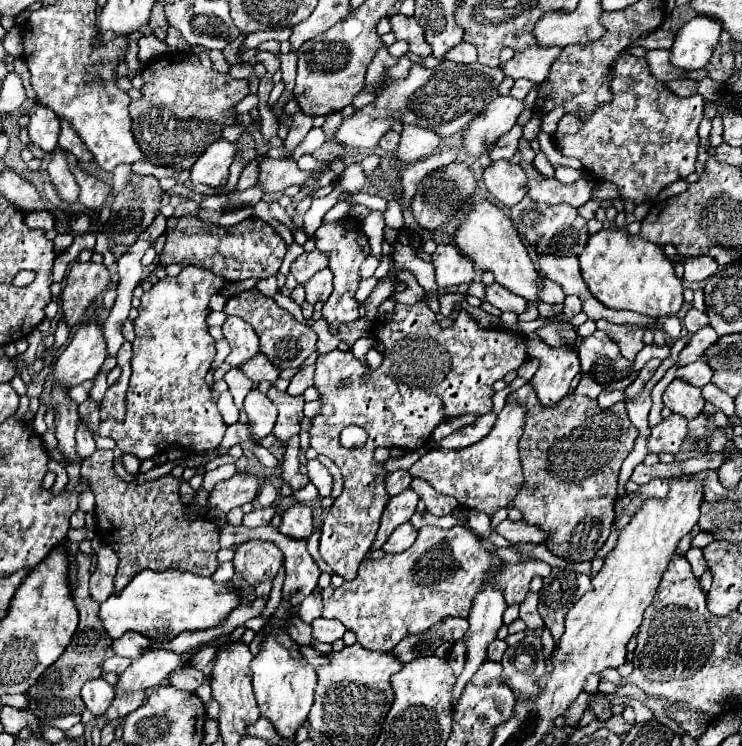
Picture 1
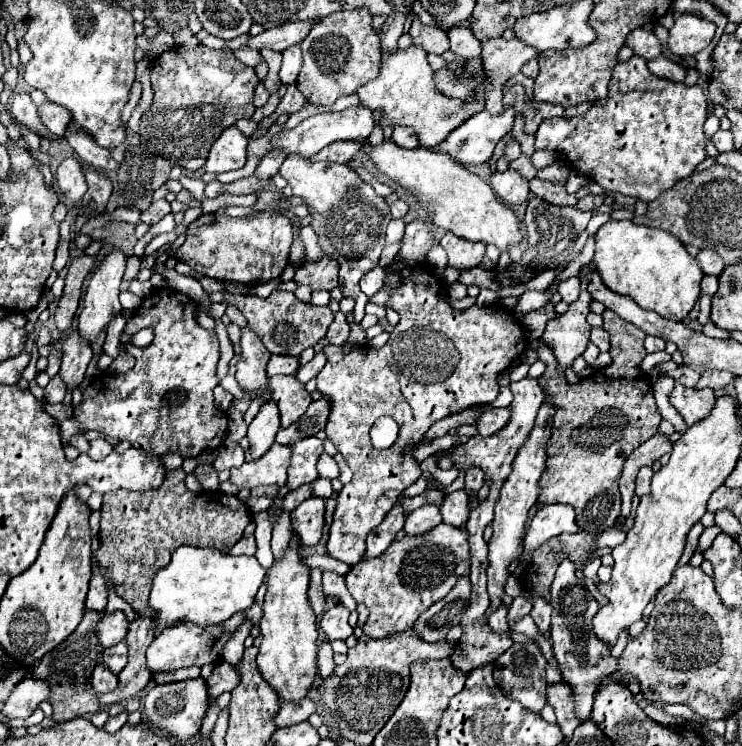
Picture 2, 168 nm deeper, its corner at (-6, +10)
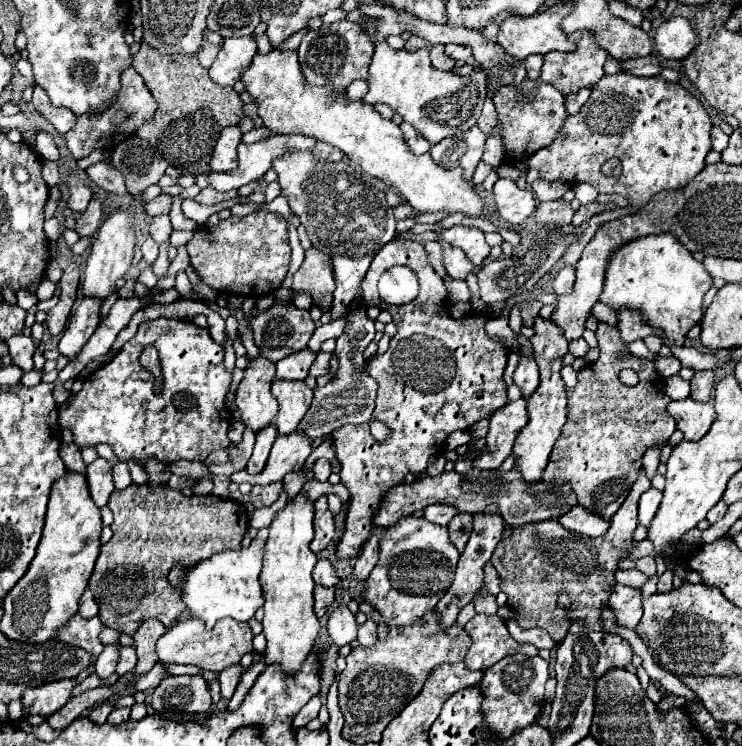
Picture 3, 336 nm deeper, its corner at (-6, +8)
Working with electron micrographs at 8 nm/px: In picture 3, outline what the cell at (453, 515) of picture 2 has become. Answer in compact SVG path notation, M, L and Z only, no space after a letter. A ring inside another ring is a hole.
M467 513L455 515L455 519L447 525L447 529L449 529L451 543L457 547L457 551L463 551L467 539L471 535L471 515L467 515Z

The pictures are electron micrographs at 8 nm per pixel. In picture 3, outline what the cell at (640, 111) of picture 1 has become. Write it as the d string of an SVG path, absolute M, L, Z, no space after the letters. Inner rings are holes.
M627 73L605 75L593 89L589 101L581 107L577 115L569 115L563 131L557 135L551 147L537 151L527 159L529 169L539 171L543 181L563 181L563 183L591 183L599 193L619 193L633 209L643 207L661 189L681 189L685 187L703 167L705 157L711 151L711 117L701 105L701 101L683 89L679 83L669 83L661 77L635 77ZM617 157L623 165L623 175L619 179L605 177L601 165Z

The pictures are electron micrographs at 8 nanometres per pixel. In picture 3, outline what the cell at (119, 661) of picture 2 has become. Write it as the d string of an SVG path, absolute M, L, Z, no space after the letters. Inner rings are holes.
M121 647L121 655L119 655L119 661L117 661L117 673L119 675L127 675L129 671L133 671L137 663L137 653L135 649L131 647Z

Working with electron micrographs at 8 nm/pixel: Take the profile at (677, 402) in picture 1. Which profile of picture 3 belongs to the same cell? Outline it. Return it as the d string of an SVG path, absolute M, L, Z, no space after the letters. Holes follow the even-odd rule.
M691 397L681 401L671 401L667 411L677 423L677 429L683 431L687 441L699 441L715 421L713 403L699 403Z

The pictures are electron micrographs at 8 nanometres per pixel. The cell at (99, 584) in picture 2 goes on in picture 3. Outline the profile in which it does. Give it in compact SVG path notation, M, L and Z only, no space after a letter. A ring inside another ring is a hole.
M87 589L87 591L83 593L83 597L81 597L81 601L79 601L77 615L83 617L83 619L91 619L91 617L97 617L97 613L99 613L99 607L97 607L91 591Z

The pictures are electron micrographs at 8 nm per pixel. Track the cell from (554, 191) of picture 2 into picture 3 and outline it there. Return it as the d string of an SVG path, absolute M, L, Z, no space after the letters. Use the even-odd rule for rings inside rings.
M565 199L539 203L537 211L535 211L535 221L543 223L543 225L563 227L563 225L569 225L571 219L573 219L573 209Z

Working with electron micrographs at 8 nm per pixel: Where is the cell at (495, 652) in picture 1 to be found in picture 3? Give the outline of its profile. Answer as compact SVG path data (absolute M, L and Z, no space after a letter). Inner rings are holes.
M477 593L471 599L471 603L475 605L477 613L485 613L485 615L495 615L497 613L497 603L495 603L493 595L481 595L481 593Z

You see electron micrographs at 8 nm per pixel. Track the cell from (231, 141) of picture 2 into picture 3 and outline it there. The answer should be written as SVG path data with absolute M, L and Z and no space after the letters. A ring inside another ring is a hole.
M237 125L225 127L215 145L211 157L213 171L233 171L237 167L237 145L241 143L241 131Z

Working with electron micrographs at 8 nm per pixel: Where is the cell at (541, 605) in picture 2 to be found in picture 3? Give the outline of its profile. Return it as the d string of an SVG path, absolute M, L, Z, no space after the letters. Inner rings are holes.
M510 619L507 623L509 633L517 639L519 643L533 643L537 649L555 649L557 643L549 637L547 631L543 629L529 629L529 631L523 631L516 621L516 619Z

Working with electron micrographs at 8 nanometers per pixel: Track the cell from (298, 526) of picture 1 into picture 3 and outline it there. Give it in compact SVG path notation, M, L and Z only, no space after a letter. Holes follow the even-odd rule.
M321 497L315 501L315 539L311 541L311 551L313 553L323 551L333 539L333 533L335 525L333 525L333 515L327 509L327 497Z

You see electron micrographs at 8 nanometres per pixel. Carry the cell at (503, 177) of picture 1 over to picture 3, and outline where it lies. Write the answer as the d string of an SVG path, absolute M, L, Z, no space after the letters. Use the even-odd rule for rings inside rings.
M499 179L493 189L495 205L507 223L523 223L529 215L533 215L537 201L529 189L519 189L511 179Z

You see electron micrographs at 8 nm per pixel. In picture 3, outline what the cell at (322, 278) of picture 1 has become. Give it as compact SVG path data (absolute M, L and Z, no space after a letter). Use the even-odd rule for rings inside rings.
M315 247L305 251L305 261L293 275L293 291L309 293L313 297L313 305L321 311L329 311L333 305L335 277L331 259L323 251Z

